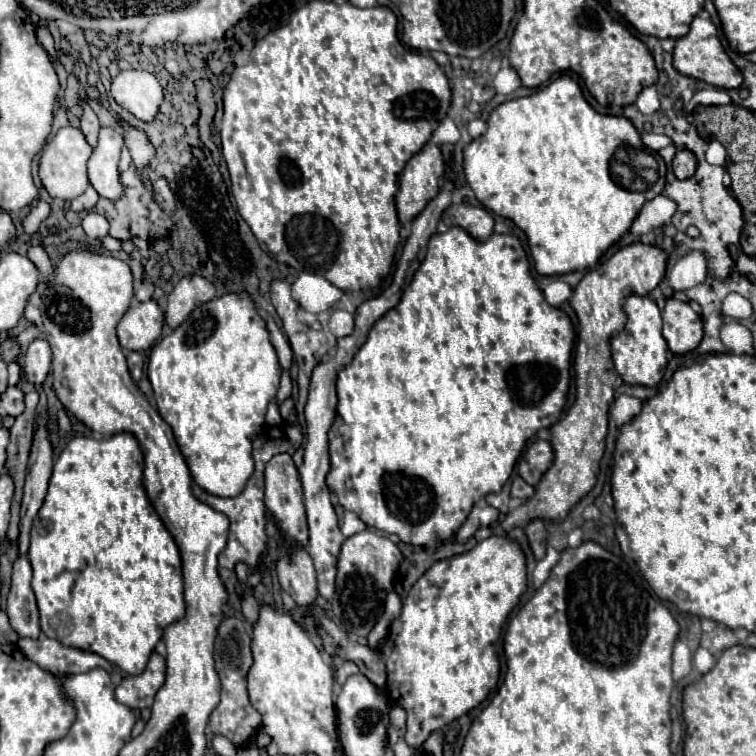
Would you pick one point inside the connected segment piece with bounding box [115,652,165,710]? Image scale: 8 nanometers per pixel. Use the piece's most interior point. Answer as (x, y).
(138, 692)

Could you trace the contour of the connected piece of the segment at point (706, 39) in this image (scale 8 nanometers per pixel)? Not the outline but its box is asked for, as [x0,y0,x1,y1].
[673,14,743,90]

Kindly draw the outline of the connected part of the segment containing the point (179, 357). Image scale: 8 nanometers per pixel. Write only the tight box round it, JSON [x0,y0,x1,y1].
[147,294,281,496]

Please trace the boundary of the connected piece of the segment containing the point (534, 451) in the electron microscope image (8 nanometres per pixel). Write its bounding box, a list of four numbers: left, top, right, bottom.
[517,440,553,486]

